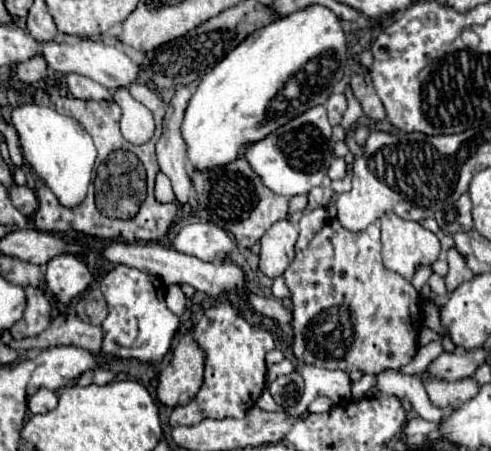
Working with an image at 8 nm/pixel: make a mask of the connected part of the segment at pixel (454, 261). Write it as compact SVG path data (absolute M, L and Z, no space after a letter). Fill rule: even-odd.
M456 247L448 249L446 251L446 261L448 261L448 275L446 275L446 285L448 285L448 291L456 289L460 283L464 281L470 281L474 279L474 273L470 271L470 267L466 265L464 257L456 251Z

